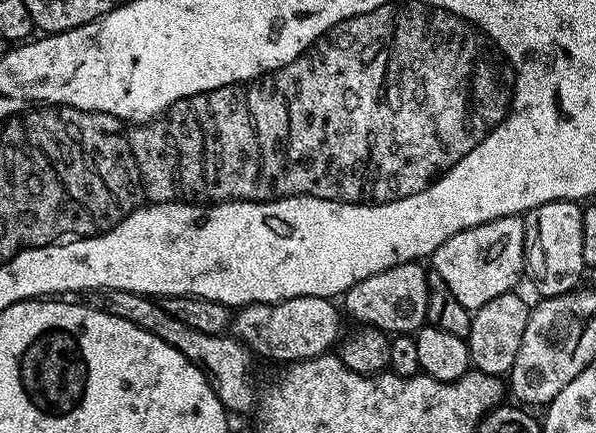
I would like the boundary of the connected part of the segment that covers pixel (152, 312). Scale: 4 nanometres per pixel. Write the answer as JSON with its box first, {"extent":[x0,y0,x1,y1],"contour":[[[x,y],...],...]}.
{"extent":[103,292,257,413],"contour":[[[109,292],[103,301],[105,311],[115,314],[115,318],[123,318],[131,322],[131,326],[139,326],[139,330],[147,330],[147,334],[155,334],[155,338],[163,338],[167,346],[175,346],[183,358],[187,358],[202,372],[219,402],[230,413],[249,412],[257,400],[257,384],[253,381],[254,353],[232,335],[212,336],[203,334],[203,330],[191,330],[187,322],[179,322],[165,309],[164,303],[151,296],[140,296],[134,292]]]}

